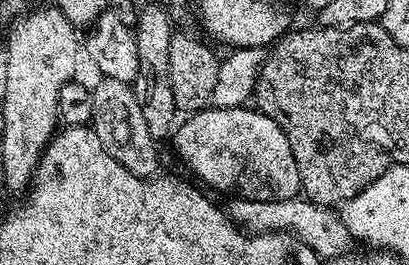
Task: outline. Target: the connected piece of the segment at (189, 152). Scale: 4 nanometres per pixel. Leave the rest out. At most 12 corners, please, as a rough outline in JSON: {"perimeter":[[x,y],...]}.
{"perimeter":[[201,109],[175,153],[249,201],[300,196],[289,139],[259,110]]}

